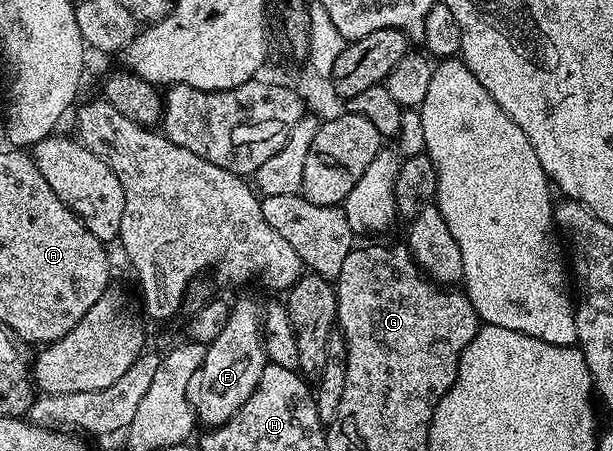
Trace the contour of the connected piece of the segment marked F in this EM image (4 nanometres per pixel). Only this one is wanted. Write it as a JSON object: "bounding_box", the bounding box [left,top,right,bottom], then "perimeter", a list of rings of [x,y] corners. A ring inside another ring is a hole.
{"bounding_box":[185,298,266,428],"perimeter":[[[253,298],[234,301],[229,307],[223,332],[206,345],[203,364],[199,364],[199,368],[191,372],[191,380],[187,380],[185,400],[188,409],[193,409],[194,416],[205,428],[227,424],[227,420],[231,420],[231,416],[251,400],[251,392],[255,392],[266,365],[262,303]]]}

